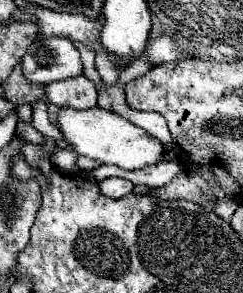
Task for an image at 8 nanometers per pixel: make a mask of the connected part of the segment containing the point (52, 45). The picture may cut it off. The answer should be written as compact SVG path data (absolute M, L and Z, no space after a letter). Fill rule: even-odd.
M43 38L27 48L27 54L21 60L21 70L33 84L49 84L79 76L79 50L67 38Z

